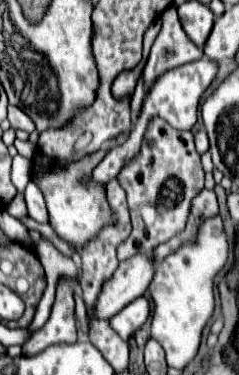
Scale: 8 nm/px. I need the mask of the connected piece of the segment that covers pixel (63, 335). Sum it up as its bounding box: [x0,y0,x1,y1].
[24,275,76,355]

